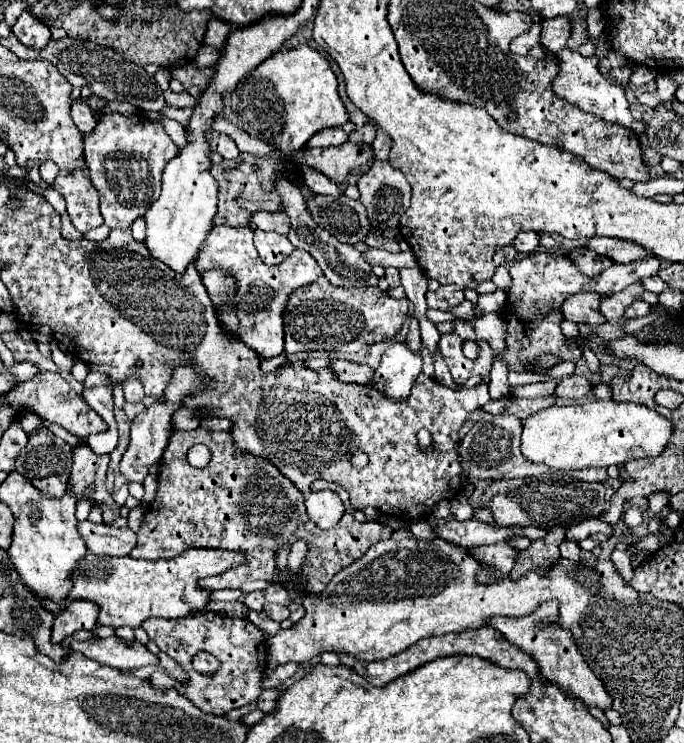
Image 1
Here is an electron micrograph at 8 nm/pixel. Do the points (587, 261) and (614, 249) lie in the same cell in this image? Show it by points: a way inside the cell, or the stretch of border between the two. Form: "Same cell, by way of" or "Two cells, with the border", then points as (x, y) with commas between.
Two cells, with the border (583, 247), (596, 252), (600, 256), (609, 258), (613, 263)

